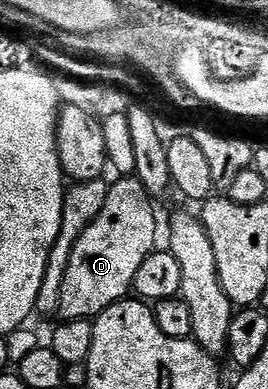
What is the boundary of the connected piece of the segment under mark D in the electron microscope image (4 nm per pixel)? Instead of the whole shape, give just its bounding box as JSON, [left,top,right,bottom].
[58,174,158,320]

